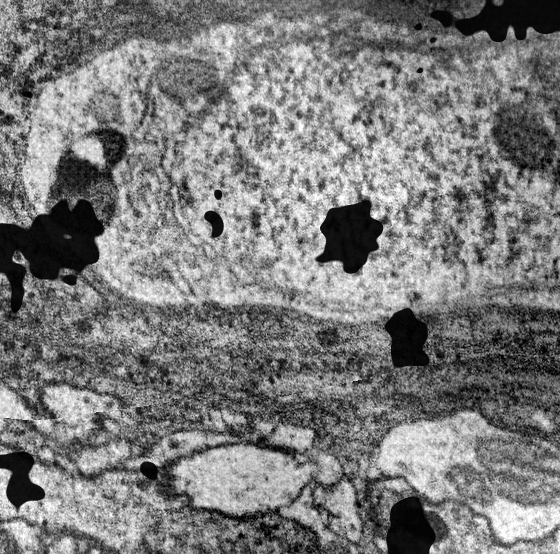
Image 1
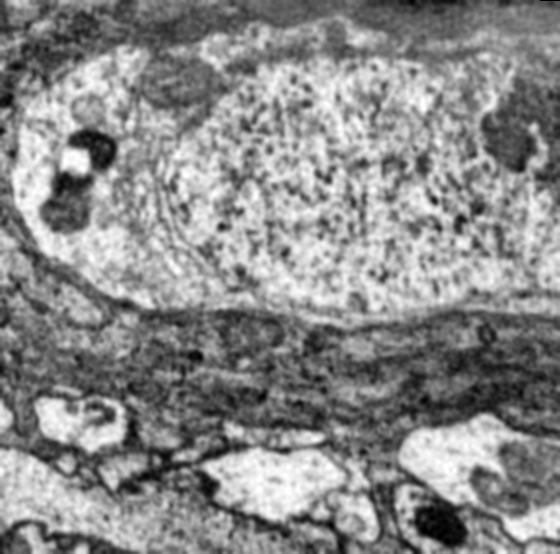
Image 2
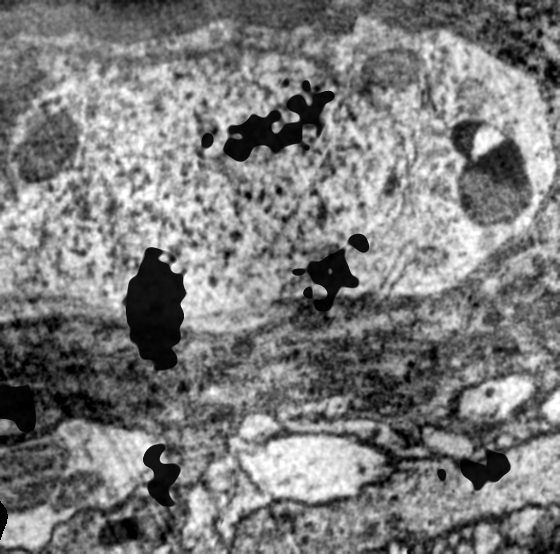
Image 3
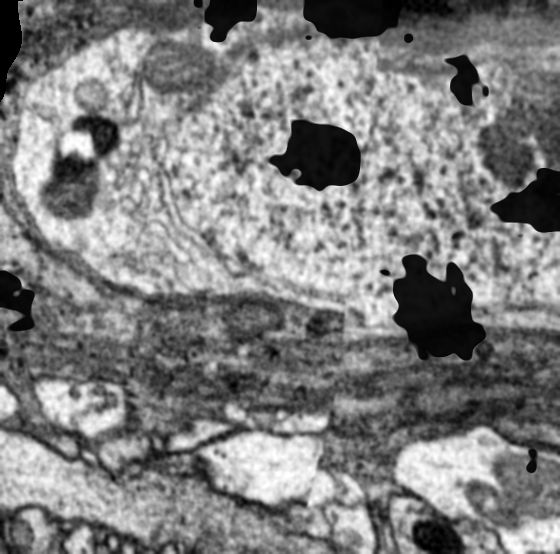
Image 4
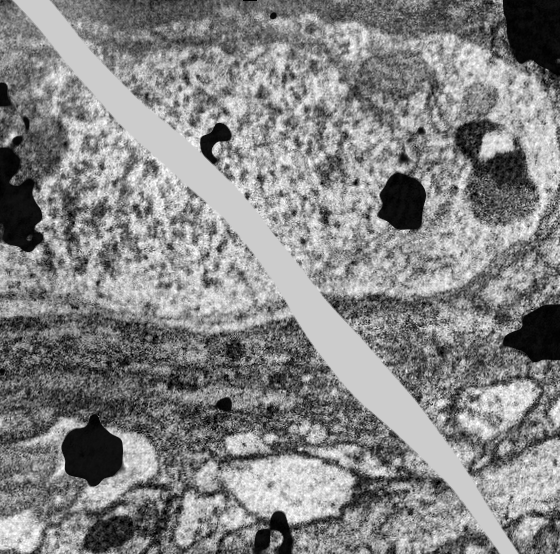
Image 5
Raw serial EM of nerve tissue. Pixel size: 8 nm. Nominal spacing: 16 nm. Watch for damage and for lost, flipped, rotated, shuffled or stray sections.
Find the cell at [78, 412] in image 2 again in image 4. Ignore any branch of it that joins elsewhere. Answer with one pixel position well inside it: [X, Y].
[94, 408]

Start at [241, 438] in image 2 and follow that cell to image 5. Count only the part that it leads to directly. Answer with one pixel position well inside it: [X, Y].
[318, 435]

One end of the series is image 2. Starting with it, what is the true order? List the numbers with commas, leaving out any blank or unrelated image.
2, 4, 5, 1, 3

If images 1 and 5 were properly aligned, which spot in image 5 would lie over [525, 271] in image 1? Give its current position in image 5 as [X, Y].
[39, 280]

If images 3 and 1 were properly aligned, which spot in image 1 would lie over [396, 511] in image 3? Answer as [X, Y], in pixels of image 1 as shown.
[152, 522]

